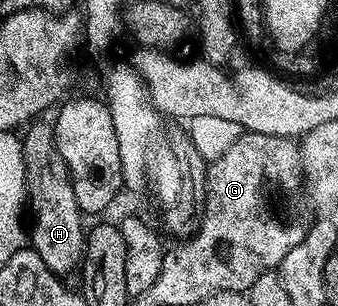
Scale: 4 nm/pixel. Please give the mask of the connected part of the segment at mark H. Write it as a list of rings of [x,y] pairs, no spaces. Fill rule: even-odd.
[[[37,120],[24,131],[25,181],[27,183],[27,202],[33,206],[33,230],[31,226],[31,246],[37,255],[58,276],[66,276],[80,267],[87,250],[87,226],[75,200],[75,188],[63,156],[55,144],[53,127],[45,120]],[[85,221],[85,222],[84,222]],[[33,238],[33,242],[32,242]]]

